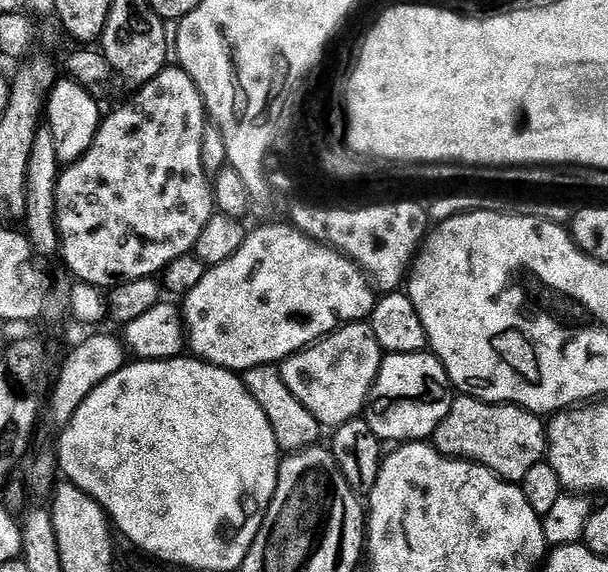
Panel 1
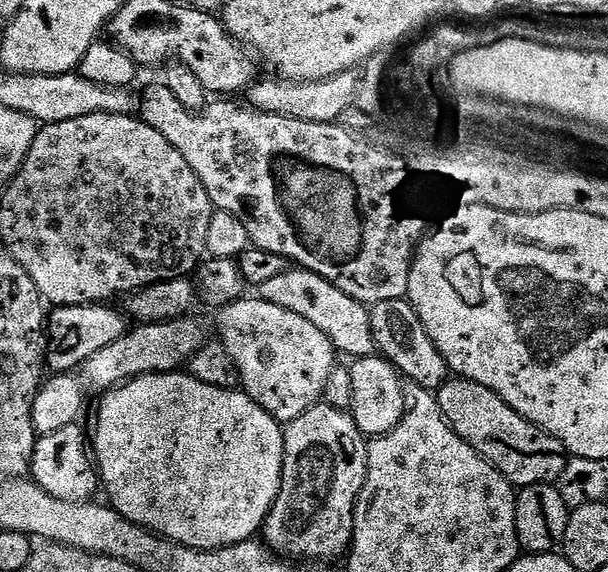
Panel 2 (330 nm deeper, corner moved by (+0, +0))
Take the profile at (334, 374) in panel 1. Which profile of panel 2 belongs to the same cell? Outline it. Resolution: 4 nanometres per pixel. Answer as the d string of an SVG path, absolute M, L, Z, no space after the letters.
M259 298L236 300L223 309L219 316L219 339L230 358L234 358L243 391L258 406L262 406L262 410L266 410L275 420L287 422L321 403L327 379L338 364L338 353L332 340L322 330L318 330L314 322L306 322L306 318Z

